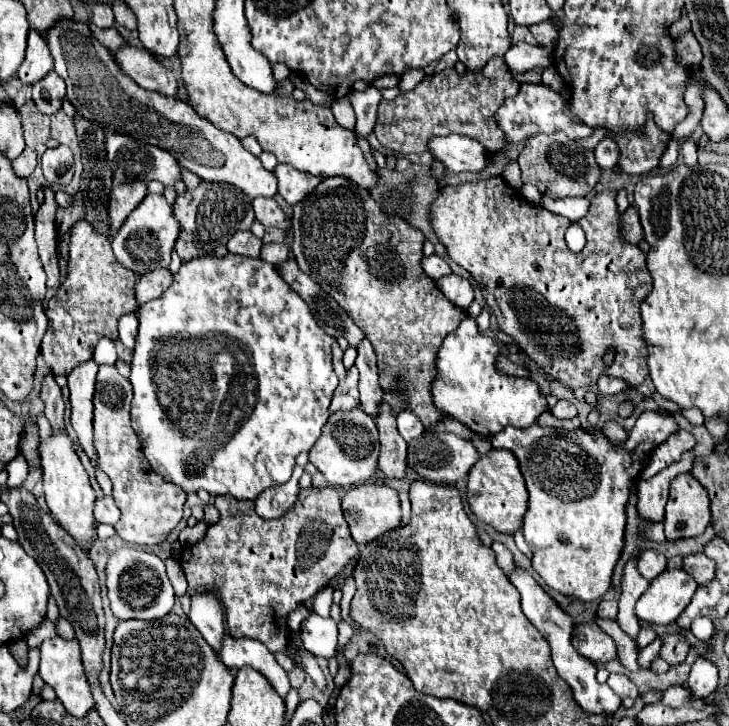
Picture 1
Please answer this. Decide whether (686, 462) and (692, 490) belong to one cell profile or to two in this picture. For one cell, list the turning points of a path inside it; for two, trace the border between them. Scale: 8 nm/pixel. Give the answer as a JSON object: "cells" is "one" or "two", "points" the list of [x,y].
{"cells":"two","points":[[663,523],[666,514],[666,505],[668,502],[670,485],[673,481],[673,478],[676,478],[679,474],[682,473],[690,473]]}

